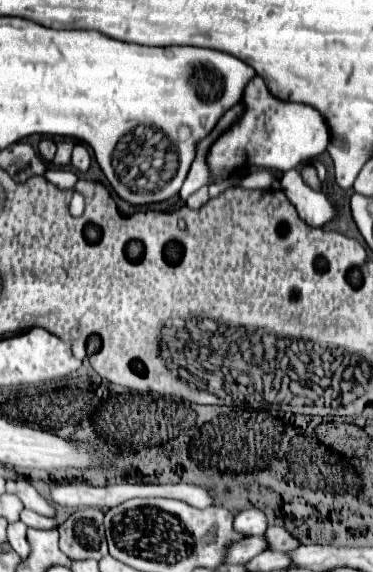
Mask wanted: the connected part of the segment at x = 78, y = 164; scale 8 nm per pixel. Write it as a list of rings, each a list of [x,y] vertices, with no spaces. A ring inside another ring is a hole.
[[[75,144],[75,148],[73,148],[73,166],[79,172],[85,172],[89,168],[89,162],[91,162],[91,156],[89,156],[87,148],[83,144]]]

